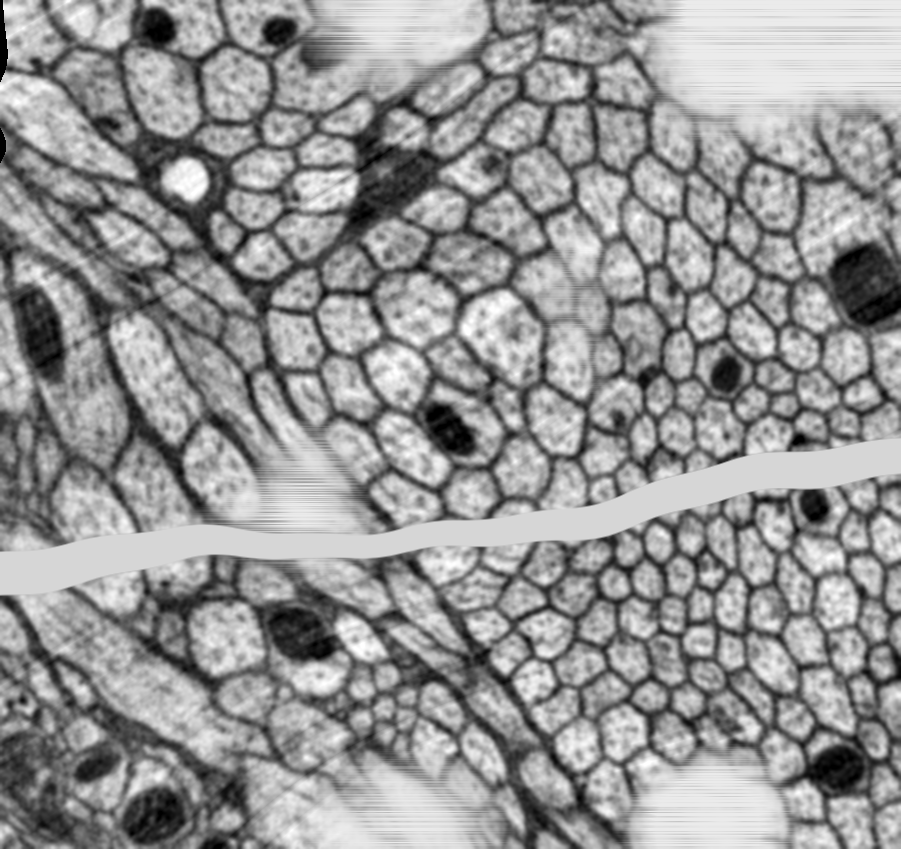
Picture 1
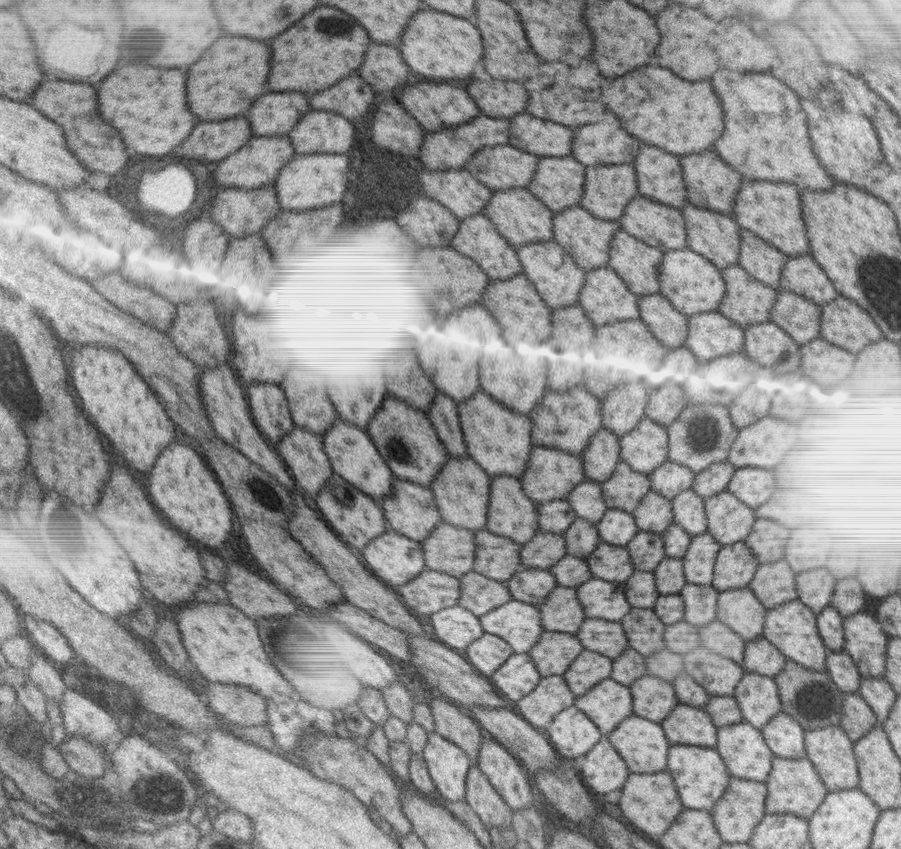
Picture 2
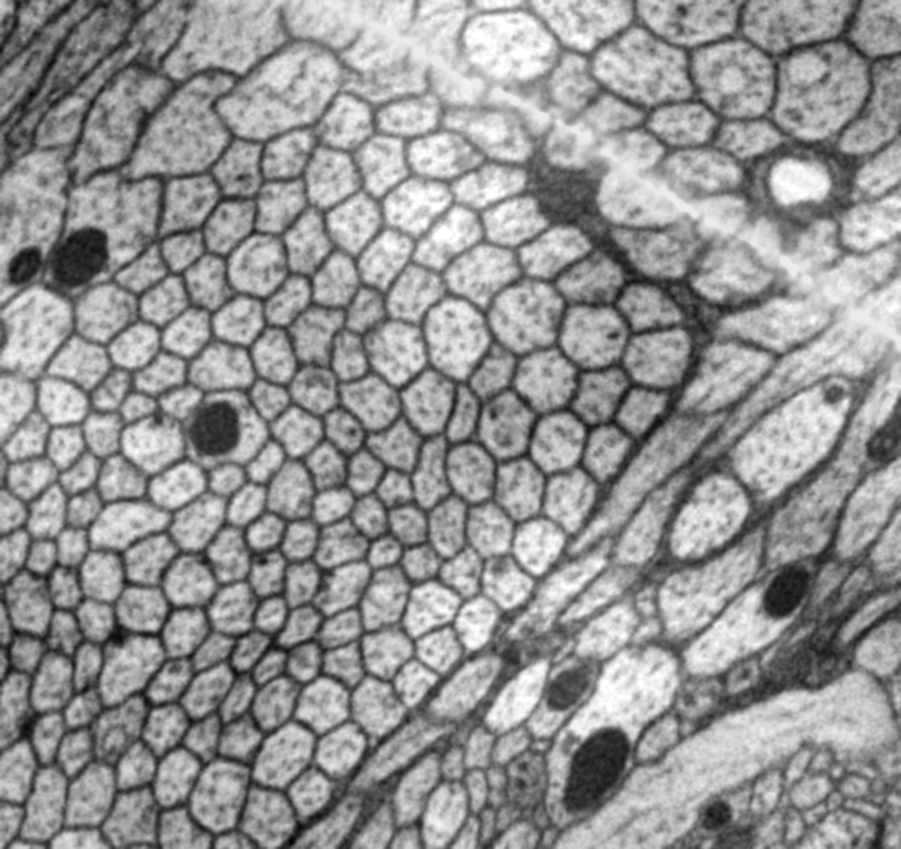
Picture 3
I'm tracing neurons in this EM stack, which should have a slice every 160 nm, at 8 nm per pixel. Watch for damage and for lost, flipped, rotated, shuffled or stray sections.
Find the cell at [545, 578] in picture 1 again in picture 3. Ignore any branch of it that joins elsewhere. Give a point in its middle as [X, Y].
[446, 524]

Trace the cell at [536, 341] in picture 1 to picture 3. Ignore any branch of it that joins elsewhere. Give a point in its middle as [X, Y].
[457, 334]

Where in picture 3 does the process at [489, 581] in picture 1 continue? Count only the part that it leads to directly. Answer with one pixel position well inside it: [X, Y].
[501, 579]

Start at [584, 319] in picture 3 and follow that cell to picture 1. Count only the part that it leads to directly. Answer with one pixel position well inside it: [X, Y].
[345, 322]

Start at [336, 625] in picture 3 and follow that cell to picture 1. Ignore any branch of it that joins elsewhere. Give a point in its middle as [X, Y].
[627, 656]

